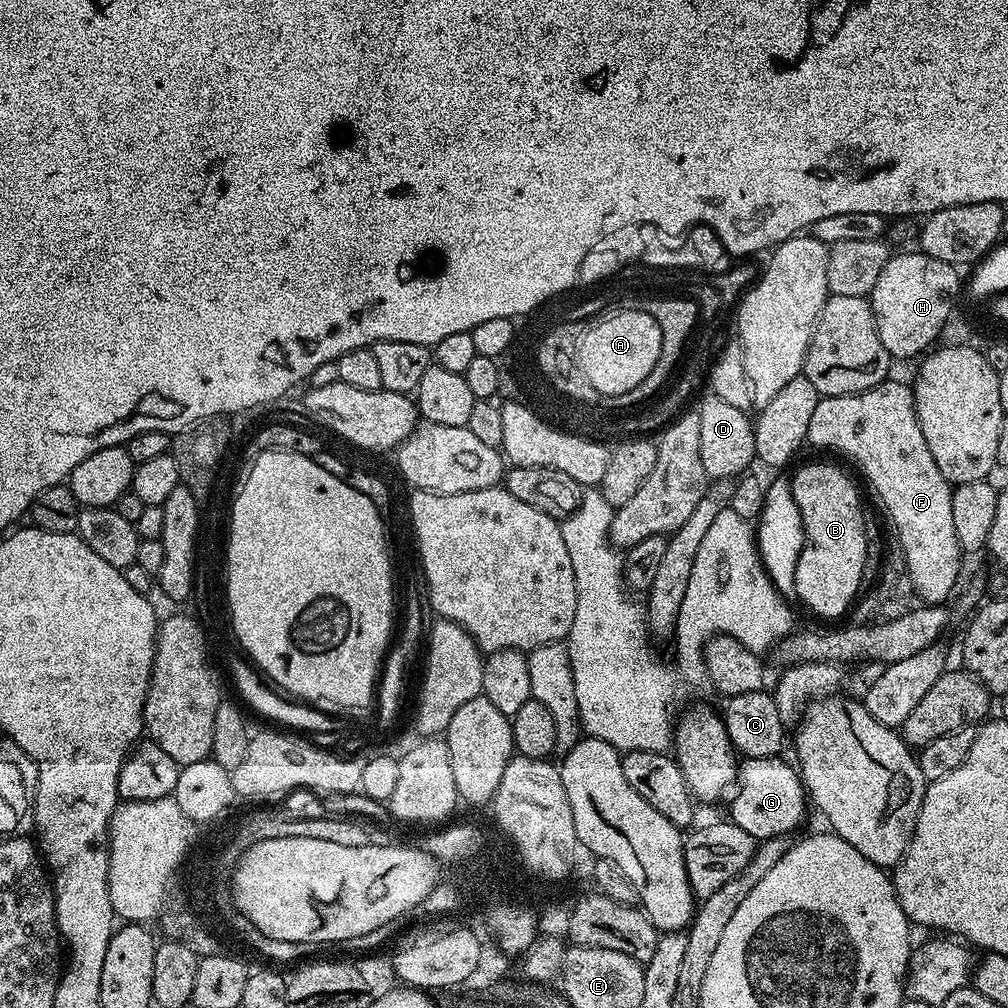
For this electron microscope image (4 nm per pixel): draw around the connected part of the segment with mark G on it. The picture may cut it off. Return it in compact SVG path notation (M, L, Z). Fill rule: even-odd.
M779 755L745 759L738 768L738 779L731 793L733 796L730 820L758 842L795 833L795 828L800 824L800 815L804 812L804 781L800 779L799 771L782 759Z

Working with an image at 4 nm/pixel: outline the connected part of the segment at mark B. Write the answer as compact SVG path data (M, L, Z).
M806 464L791 474L790 481L804 527L804 547L796 570L796 600L804 603L810 611L821 612L824 616L840 616L844 611L845 615L860 592L862 566L866 562L866 513L860 505L860 492L855 482L836 464Z

